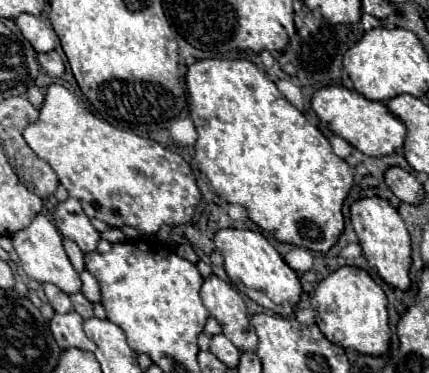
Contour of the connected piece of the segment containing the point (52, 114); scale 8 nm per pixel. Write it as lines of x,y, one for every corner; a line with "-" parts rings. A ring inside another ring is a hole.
50,85
46,91
46,101
40,107
40,117
36,123
24,129
24,139
38,157
50,163
58,175
58,181
68,189
70,197
80,201
84,213
104,221
110,227
134,227
144,237
152,237
162,225
190,223
200,201
200,189
196,187
194,173
182,155
162,147
152,139
138,137
124,127
94,117
86,109
84,101
76,97
74,92
62,85

